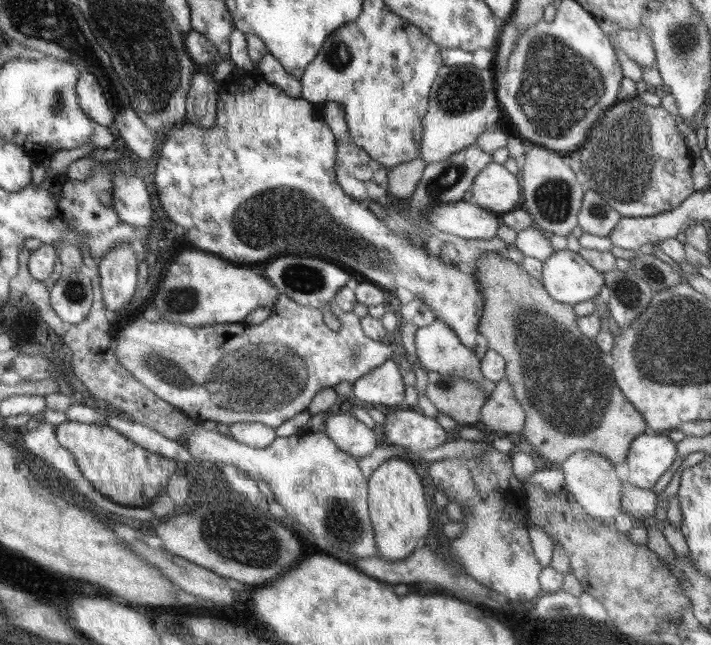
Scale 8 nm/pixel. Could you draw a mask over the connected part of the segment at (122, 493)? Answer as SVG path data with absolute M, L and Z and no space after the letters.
M67 420L55 427L55 435L60 446L74 455L82 476L100 494L118 504L149 508L156 496L167 494L170 477L179 474L176 460L144 449L108 425Z

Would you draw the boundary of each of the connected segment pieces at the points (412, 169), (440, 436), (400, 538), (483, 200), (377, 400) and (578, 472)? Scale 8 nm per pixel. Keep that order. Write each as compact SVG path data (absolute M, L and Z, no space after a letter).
M416 157L411 162L399 164L398 167L389 169L390 191L397 197L408 198L415 191L422 180L427 164Z
M396 410L385 415L386 421L377 427L377 432L383 444L399 445L410 452L432 450L448 442L446 430L436 422L436 418L420 414L420 410Z
M396 456L384 461L368 479L368 500L376 544L380 544L378 556L391 561L406 559L430 528L426 494L414 466Z
M492 161L476 176L471 187L472 203L480 208L501 214L520 209L520 182L506 167Z
M387 360L375 371L368 372L358 381L353 382L353 392L356 398L367 406L379 405L400 406L406 408L404 402L404 380L400 376L398 364Z
M587 450L578 451L566 459L560 468L565 476L564 490L572 495L578 504L583 505L589 514L602 522L609 522L620 514L623 482L616 476L615 466L608 458Z

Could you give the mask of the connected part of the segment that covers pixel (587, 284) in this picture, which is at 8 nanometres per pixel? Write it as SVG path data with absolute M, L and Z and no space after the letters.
M568 248L552 253L543 262L540 278L554 300L572 306L594 298L604 279L599 269Z

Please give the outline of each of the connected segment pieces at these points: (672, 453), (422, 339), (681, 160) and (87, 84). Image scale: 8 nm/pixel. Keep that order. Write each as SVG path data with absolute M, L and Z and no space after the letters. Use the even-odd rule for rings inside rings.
M643 433L637 436L625 460L627 482L640 488L652 489L658 478L672 466L676 458L676 443L667 436Z
M436 320L429 326L418 328L414 332L414 344L416 345L416 360L427 372L438 372L442 376L457 376L477 382L483 388L486 397L496 387L497 383L482 375L481 359L475 355L474 349L462 345L458 336L454 334L452 328L444 324L444 321Z
M623 97L622 104L616 105L606 111L606 122L602 128L592 130L584 146L578 152L568 155L570 169L574 173L580 170L585 174L587 181L593 182L595 191L606 202L617 210L622 217L647 217L656 216L668 212L682 204L692 192L692 160L690 152L684 146L682 136L678 134L674 115L666 112L661 106L648 106L648 100L640 100L640 97ZM668 162L674 162L674 168L668 171Z
M88 71L81 72L76 92L80 109L87 113L92 120L104 127L110 126L114 122L112 108L106 102L103 86L94 74Z

